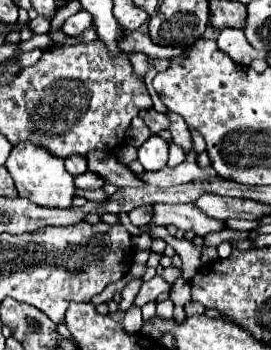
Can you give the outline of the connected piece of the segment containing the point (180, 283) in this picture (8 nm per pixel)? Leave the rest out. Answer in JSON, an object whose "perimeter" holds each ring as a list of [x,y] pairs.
{"perimeter":[[[183,277],[178,278],[172,285],[170,300],[174,303],[174,318],[177,322],[183,322],[186,318],[184,306],[191,300],[190,282]]]}

